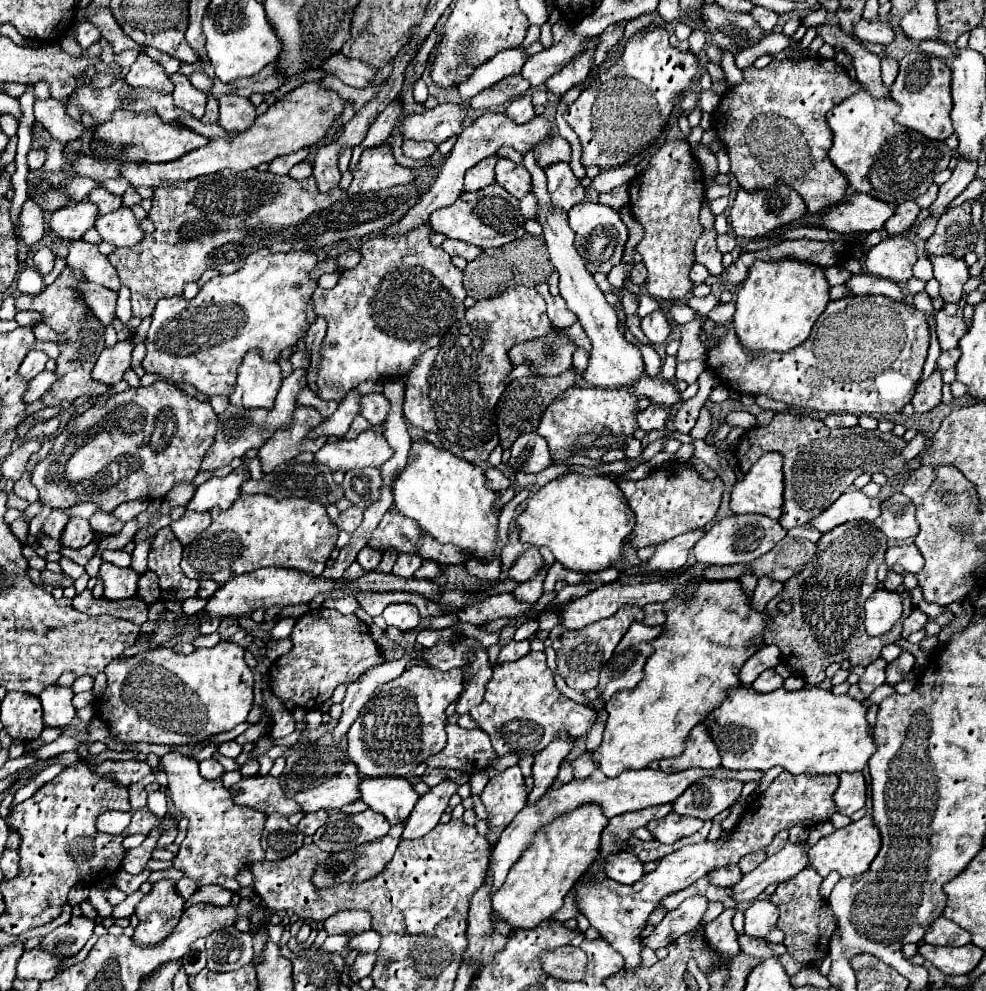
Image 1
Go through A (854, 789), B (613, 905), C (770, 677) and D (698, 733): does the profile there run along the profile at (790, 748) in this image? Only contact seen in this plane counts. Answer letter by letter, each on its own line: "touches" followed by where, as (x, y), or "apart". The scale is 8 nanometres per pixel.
A: touches (850, 771)
B: touches (810, 773)
C: touches (764, 692)
D: touches (713, 743)

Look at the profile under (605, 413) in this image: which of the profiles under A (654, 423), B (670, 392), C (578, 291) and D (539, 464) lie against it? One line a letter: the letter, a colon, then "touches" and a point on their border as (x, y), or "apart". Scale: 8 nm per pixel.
A: touches (636, 421)
B: touches (632, 392)
C: touches (605, 387)
D: touches (546, 442)

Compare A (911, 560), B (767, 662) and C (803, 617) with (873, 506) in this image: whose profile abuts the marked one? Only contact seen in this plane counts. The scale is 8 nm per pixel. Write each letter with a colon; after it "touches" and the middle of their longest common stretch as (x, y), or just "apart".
A: apart
B: apart
C: touches (847, 521)

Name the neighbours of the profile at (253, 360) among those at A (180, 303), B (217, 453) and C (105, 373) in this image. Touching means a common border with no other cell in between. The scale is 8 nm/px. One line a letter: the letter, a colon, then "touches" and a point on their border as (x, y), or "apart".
A: touches (241, 364)
B: touches (261, 408)
C: apart

